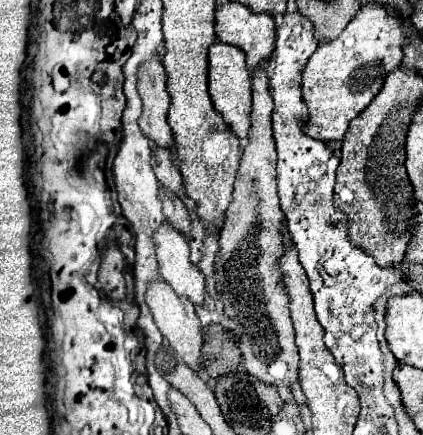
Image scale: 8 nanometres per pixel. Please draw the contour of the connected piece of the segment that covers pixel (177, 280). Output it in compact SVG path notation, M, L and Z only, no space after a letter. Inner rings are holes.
M162 224L156 234L156 256L160 262L160 276L172 286L172 290L188 298L192 304L204 304L204 276L190 262L190 246L186 238L168 224Z

